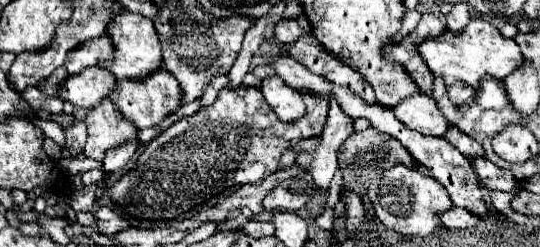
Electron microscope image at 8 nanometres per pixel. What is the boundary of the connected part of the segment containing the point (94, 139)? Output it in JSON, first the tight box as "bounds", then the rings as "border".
{"bounds":[84,99,136,161],"border":[[[104,99],[96,109],[88,111],[88,141],[84,155],[102,161],[108,149],[116,149],[128,141],[136,139],[136,129],[120,117],[120,111],[112,105],[110,99]]]}

